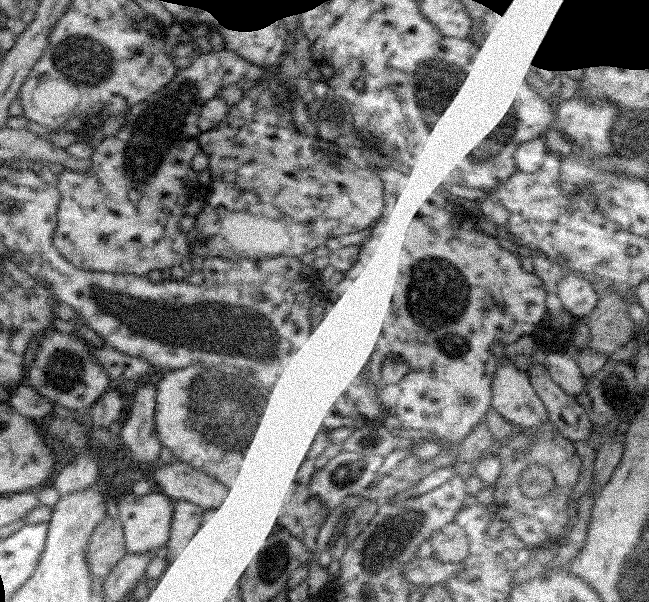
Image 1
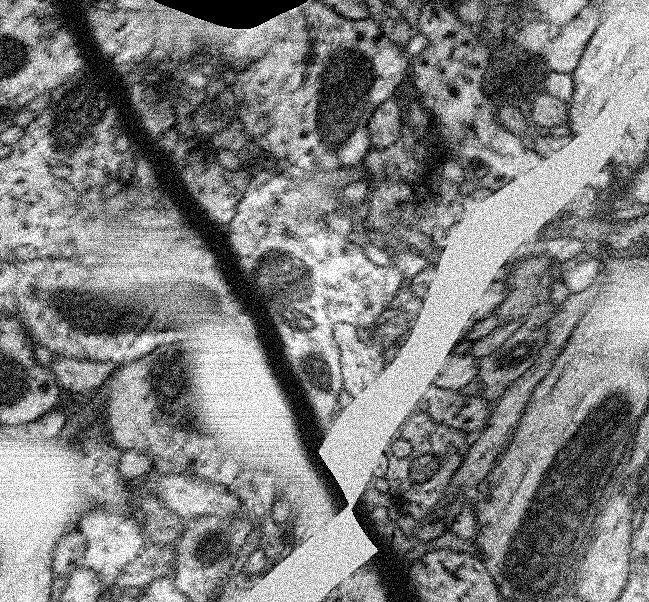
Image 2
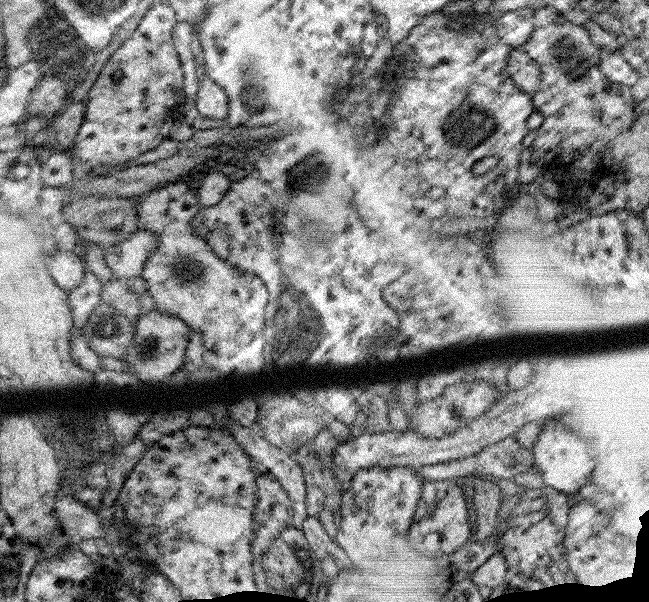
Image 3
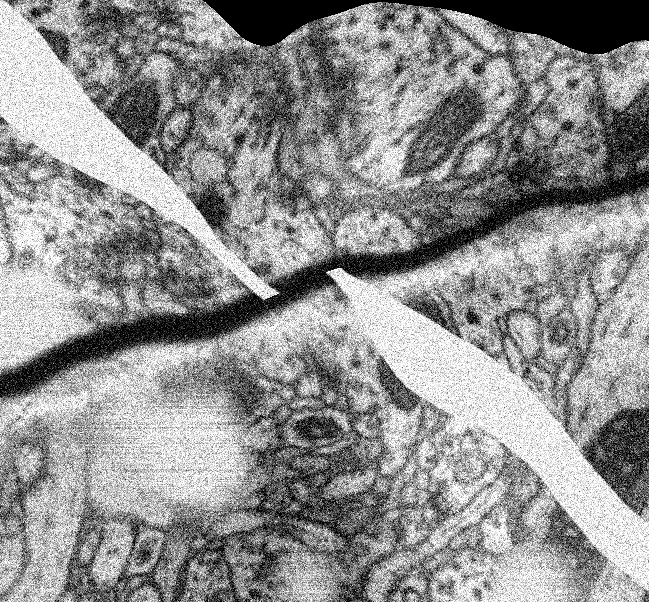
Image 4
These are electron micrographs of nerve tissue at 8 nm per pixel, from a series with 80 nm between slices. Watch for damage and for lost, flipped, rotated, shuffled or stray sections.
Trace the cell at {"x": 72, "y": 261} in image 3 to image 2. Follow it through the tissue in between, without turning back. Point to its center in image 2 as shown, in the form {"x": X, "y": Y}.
{"x": 581, "y": 270}

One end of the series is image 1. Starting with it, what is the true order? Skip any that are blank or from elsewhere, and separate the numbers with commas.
1, 2, 4, 3

